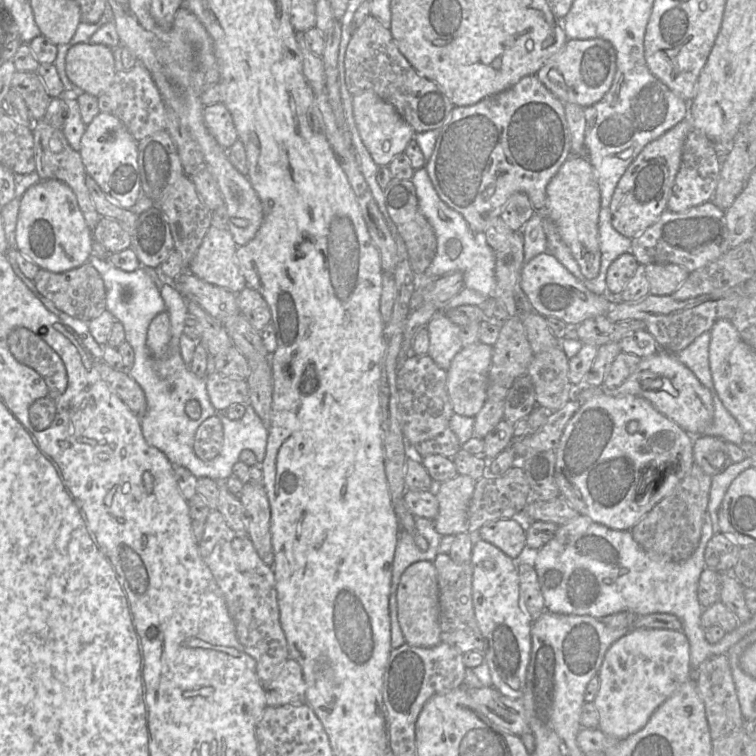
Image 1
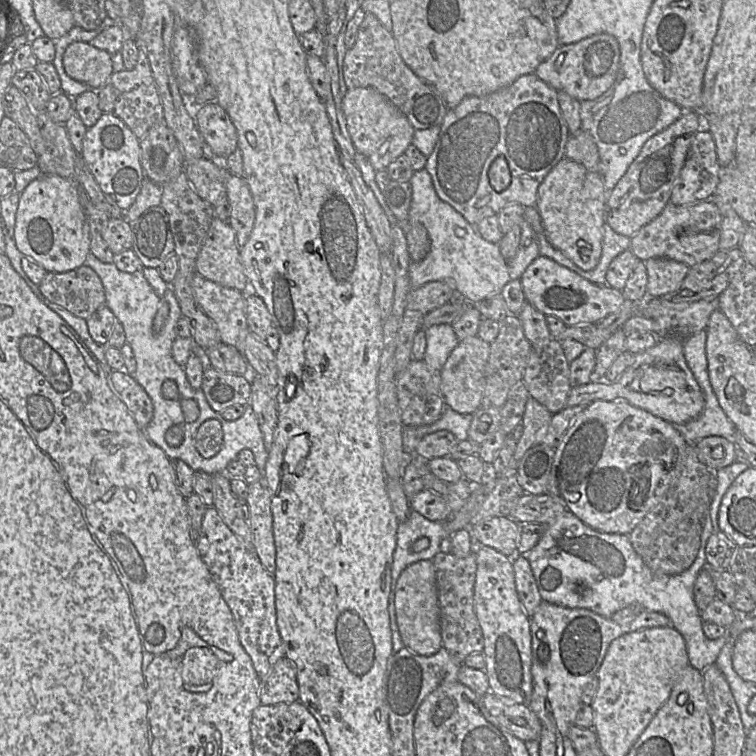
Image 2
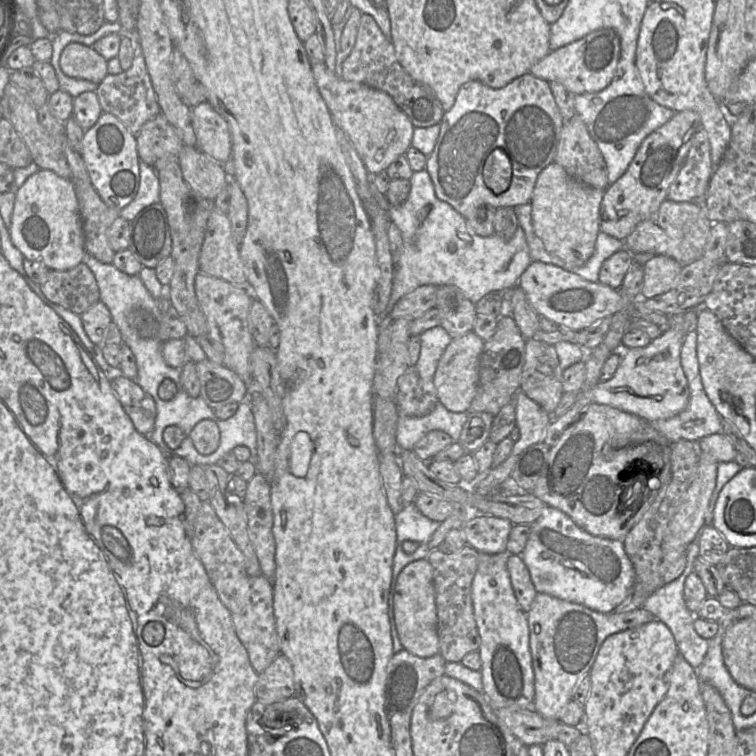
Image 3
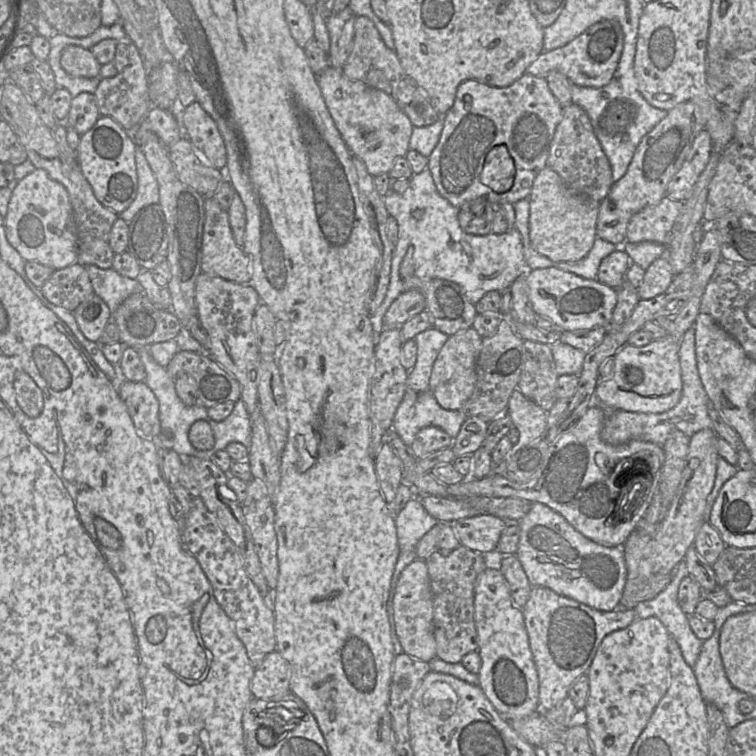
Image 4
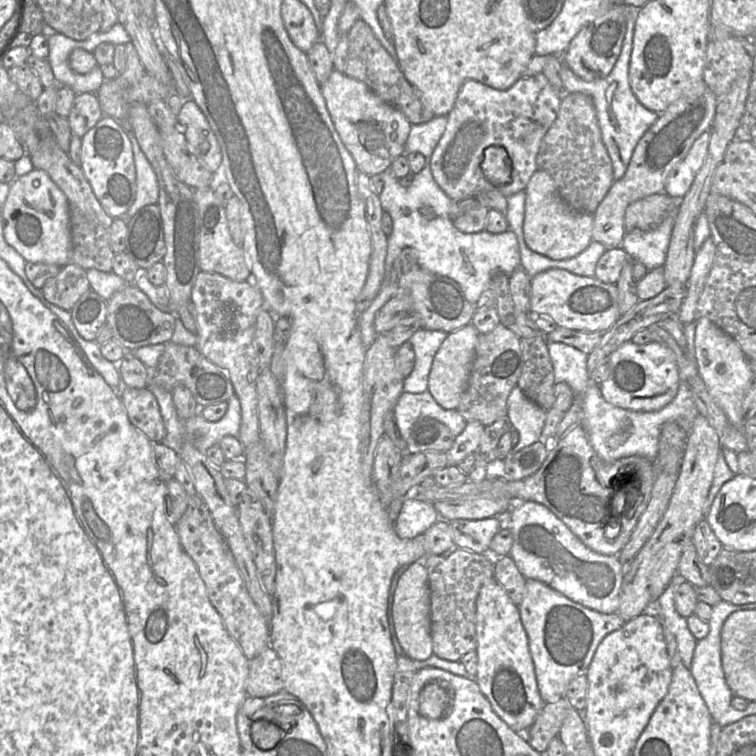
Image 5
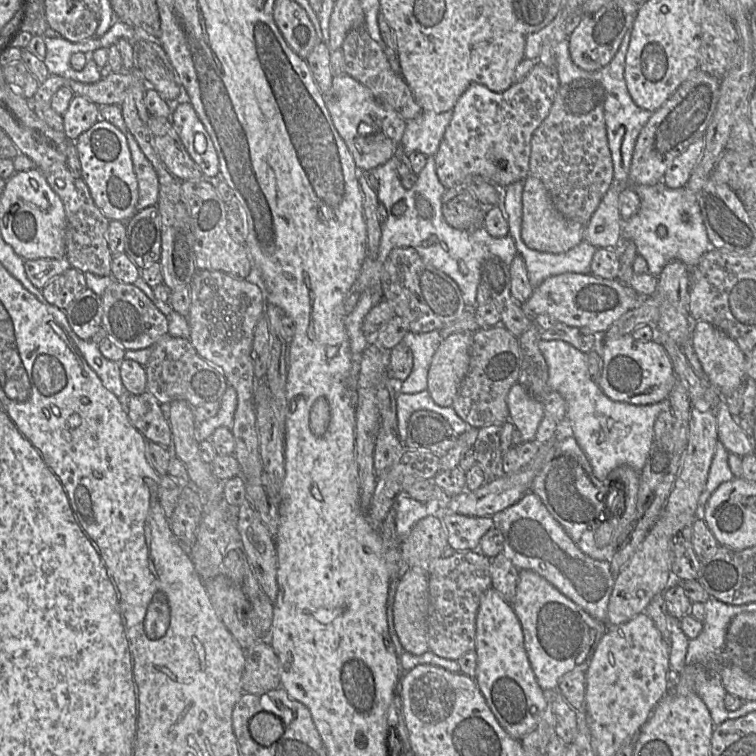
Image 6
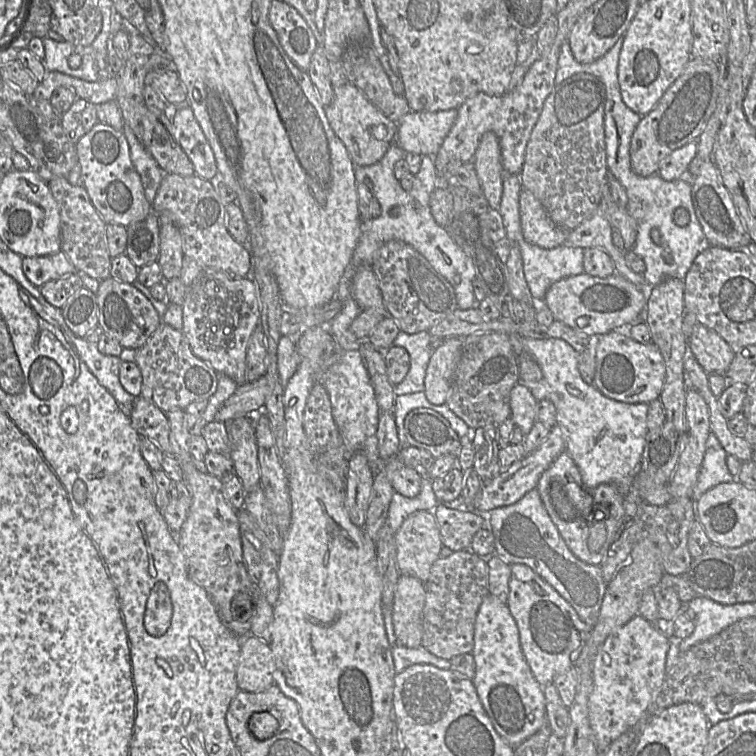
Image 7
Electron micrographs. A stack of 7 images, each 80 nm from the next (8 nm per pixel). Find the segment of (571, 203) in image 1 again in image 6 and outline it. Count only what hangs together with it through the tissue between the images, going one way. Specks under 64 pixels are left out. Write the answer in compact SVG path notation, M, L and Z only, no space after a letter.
M528 175L524 180L522 206L521 237L527 247L539 252L557 254L566 252L583 241L585 225L565 218L556 210L539 178Z

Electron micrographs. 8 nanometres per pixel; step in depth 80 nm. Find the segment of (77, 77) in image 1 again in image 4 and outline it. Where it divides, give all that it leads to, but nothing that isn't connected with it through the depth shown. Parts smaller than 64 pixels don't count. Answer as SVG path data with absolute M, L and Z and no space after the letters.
M69 45L61 53L61 67L73 77L94 78L99 76L101 65L89 49Z

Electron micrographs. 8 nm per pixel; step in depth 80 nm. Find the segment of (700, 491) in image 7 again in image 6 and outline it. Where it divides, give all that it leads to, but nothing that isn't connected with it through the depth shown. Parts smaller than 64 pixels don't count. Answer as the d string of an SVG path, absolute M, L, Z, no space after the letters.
M719 440L716 444L706 487L698 501L697 519L704 519L705 507L713 492L722 483L731 481L735 478L728 465L728 454L729 452Z

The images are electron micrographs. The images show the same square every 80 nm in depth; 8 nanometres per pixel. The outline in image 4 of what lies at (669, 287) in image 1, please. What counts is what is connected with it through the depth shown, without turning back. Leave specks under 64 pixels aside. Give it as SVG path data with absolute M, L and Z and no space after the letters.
M666 255L656 259L645 270L645 275L639 286L640 299L651 299L662 294L671 284L675 272Z

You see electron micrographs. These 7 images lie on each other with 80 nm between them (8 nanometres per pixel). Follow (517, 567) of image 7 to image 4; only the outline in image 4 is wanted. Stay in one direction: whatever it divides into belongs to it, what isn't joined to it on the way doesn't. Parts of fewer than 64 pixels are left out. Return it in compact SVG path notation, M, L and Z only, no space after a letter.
M532 586L529 599L522 608L522 612L538 674L539 709L541 711L552 709L568 697L572 684L581 675L587 674L597 649L606 635L626 628L638 618L635 609L618 607L612 611L600 611L542 586Z

